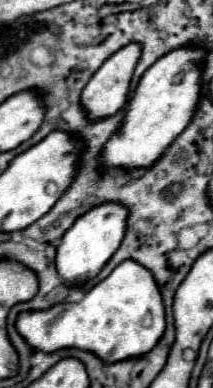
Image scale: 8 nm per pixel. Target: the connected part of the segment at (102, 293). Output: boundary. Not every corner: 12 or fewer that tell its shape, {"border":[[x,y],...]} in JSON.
{"border":[[121,262],[81,302],[27,310],[41,352],[105,362],[147,354],[165,332],[155,278]]}

